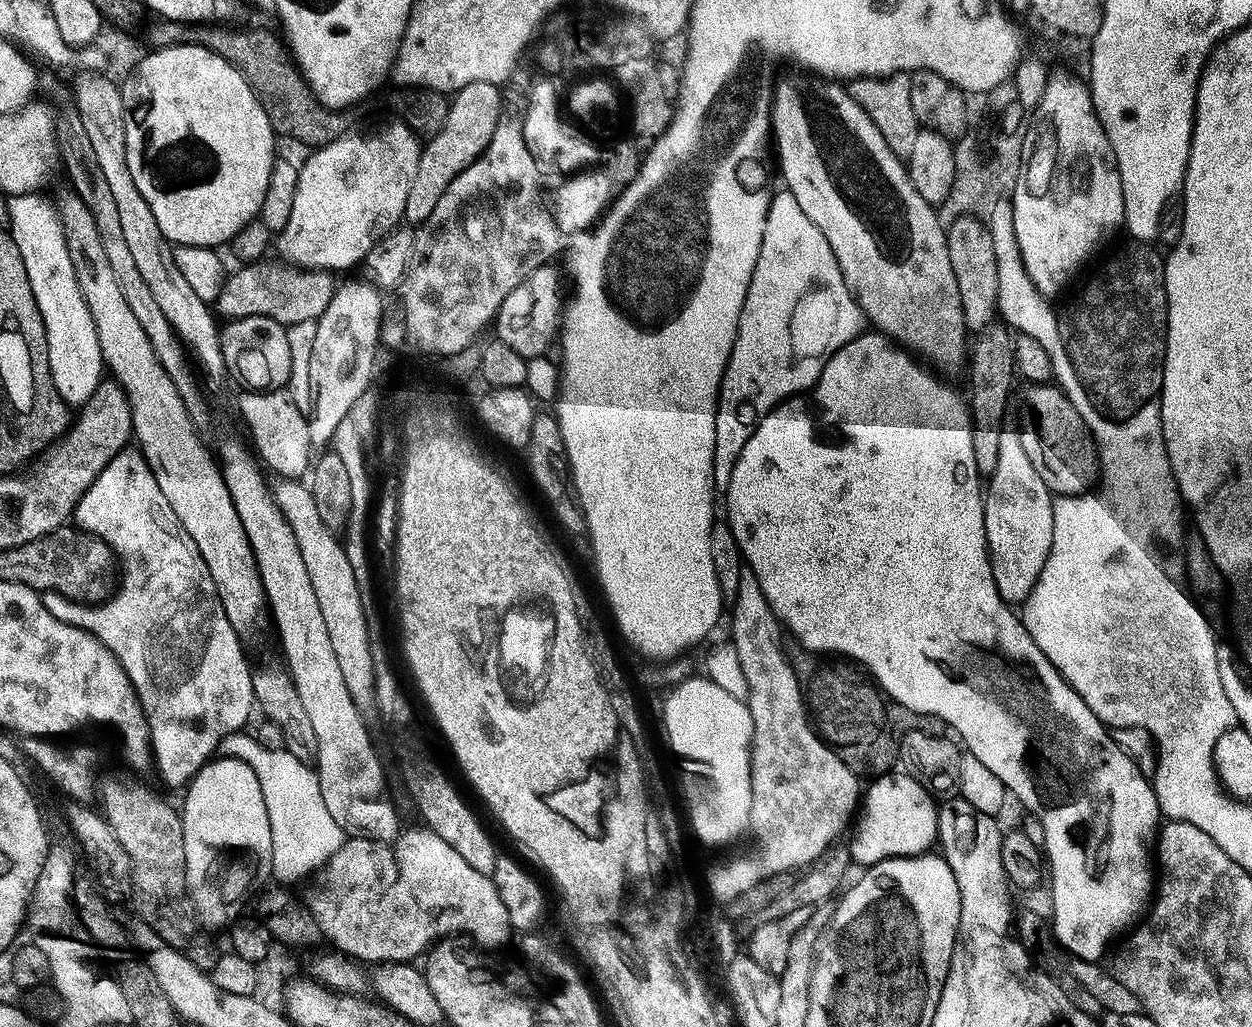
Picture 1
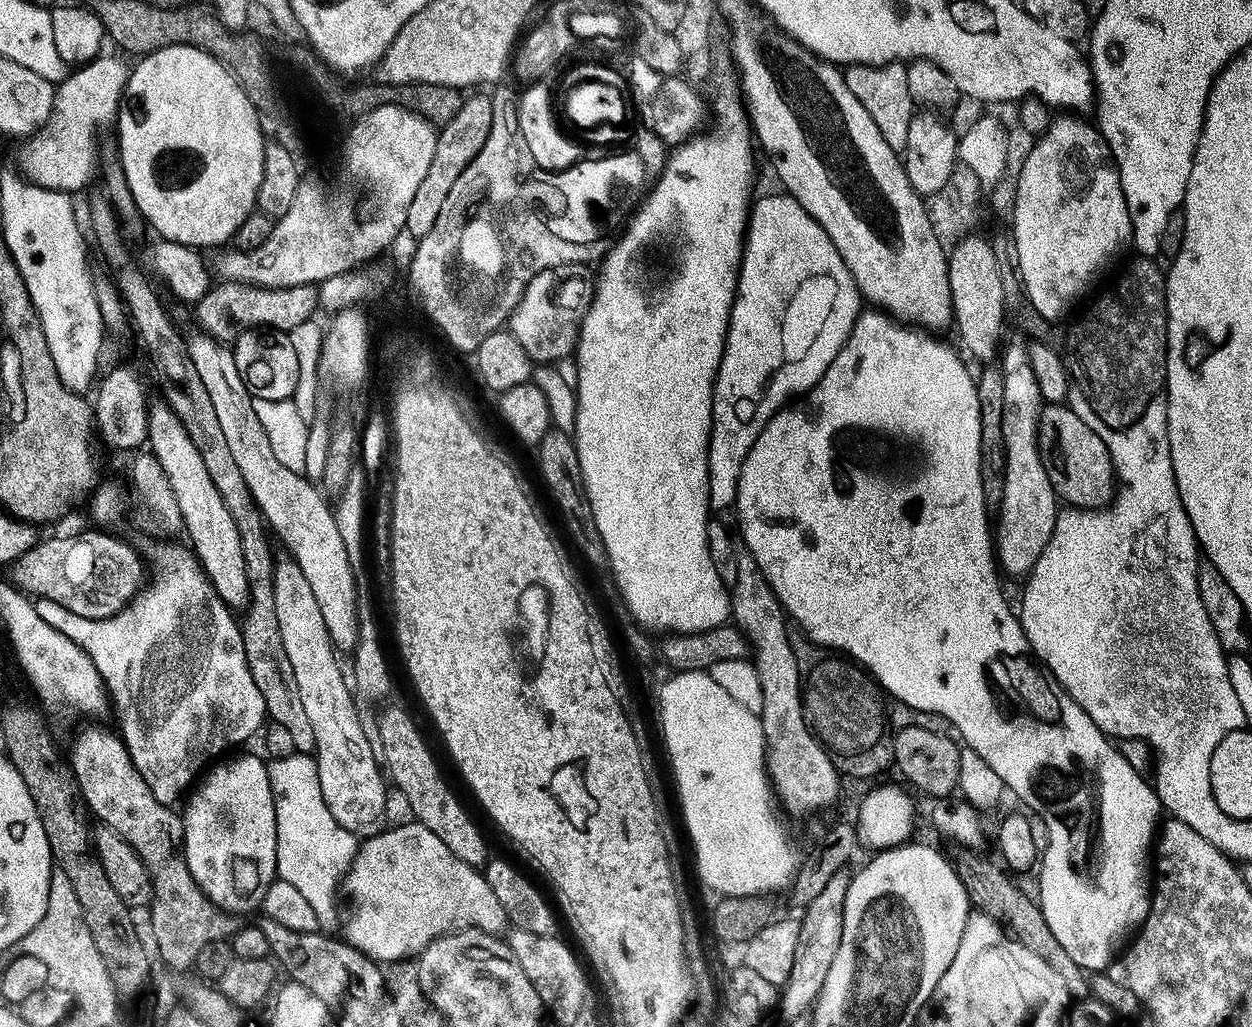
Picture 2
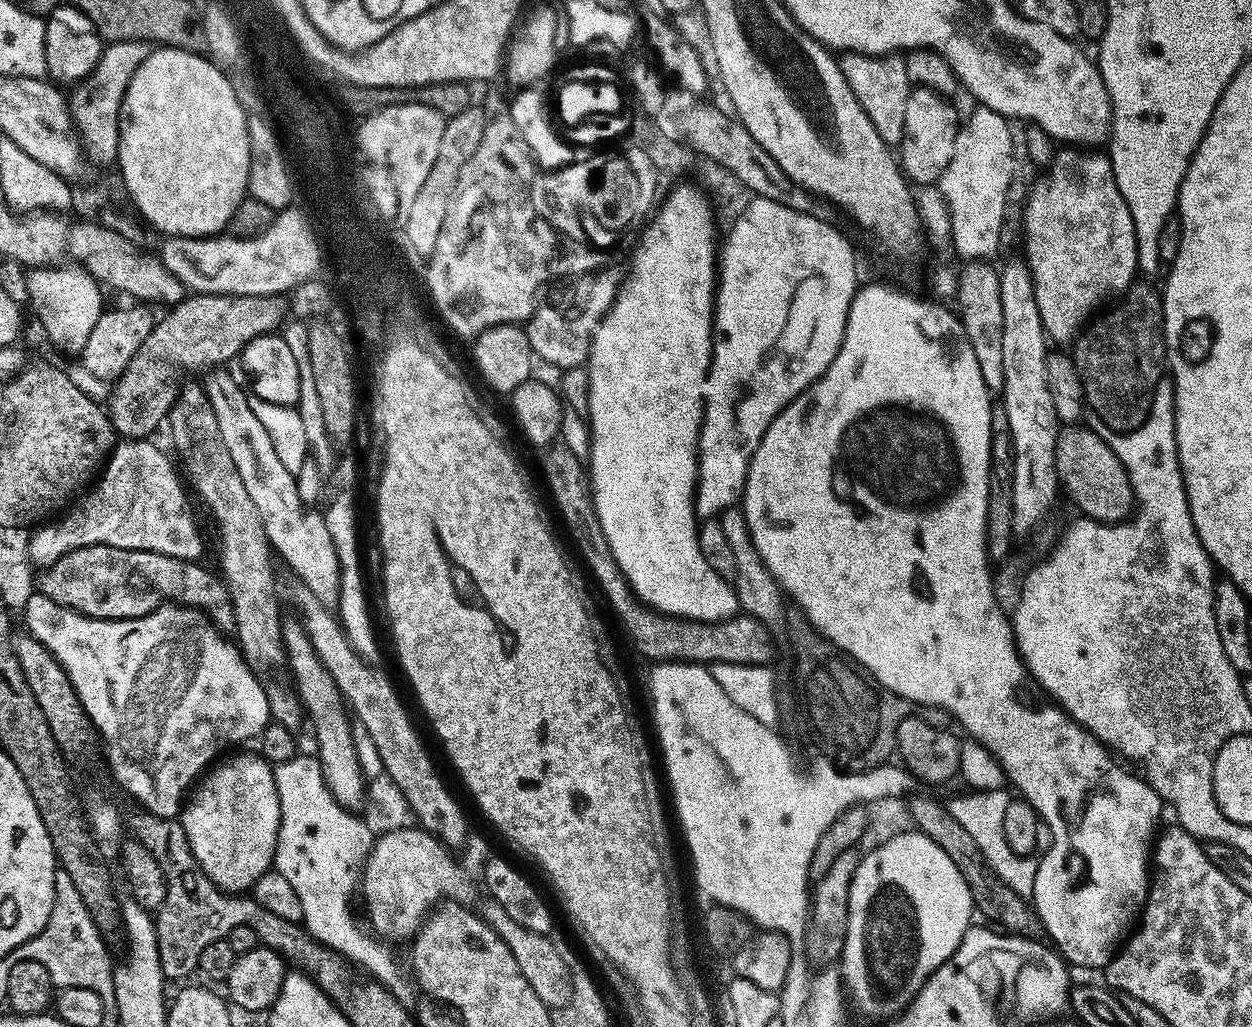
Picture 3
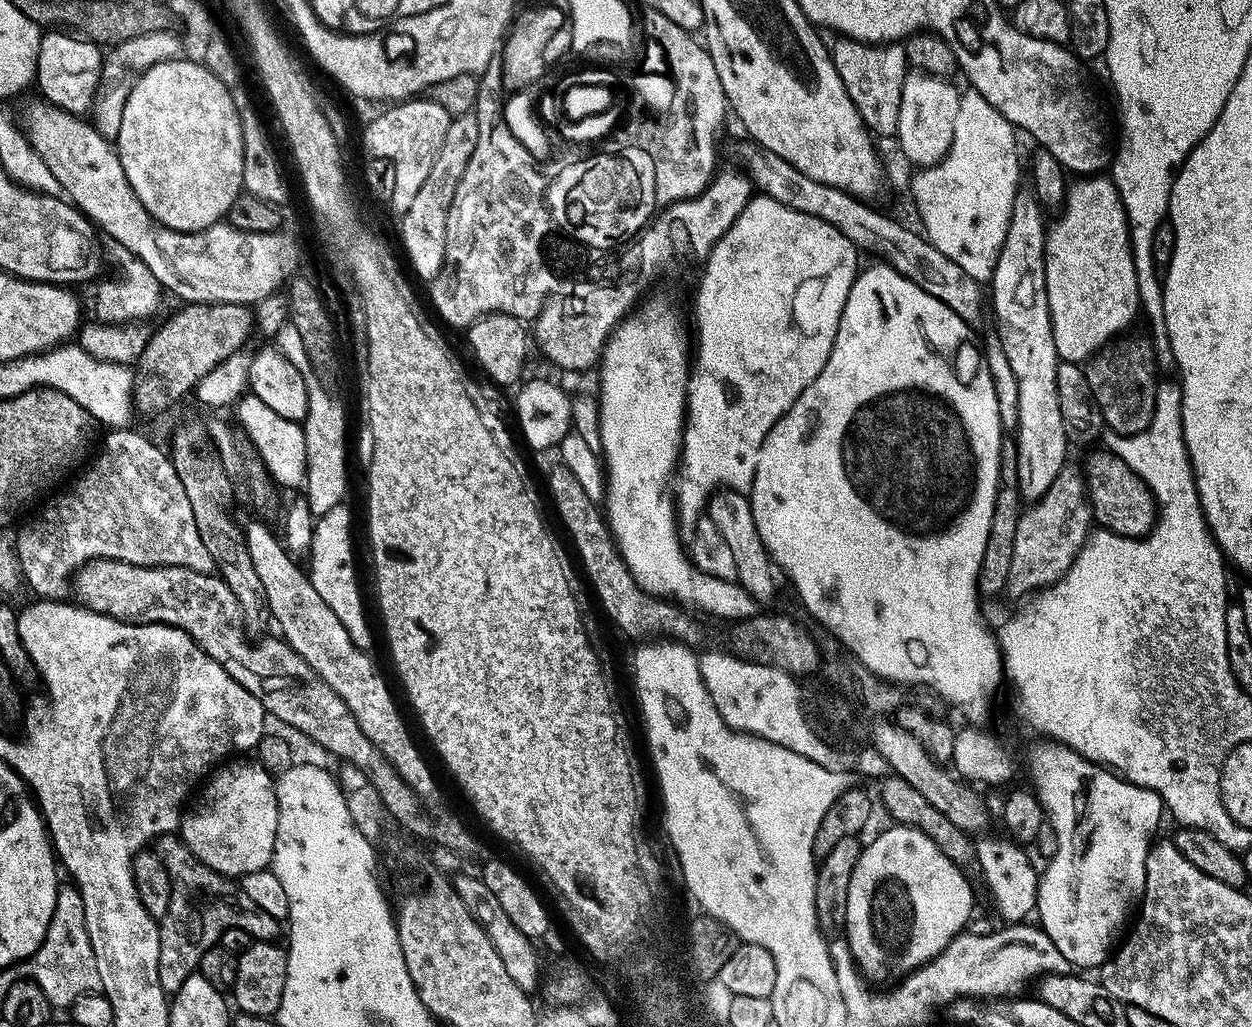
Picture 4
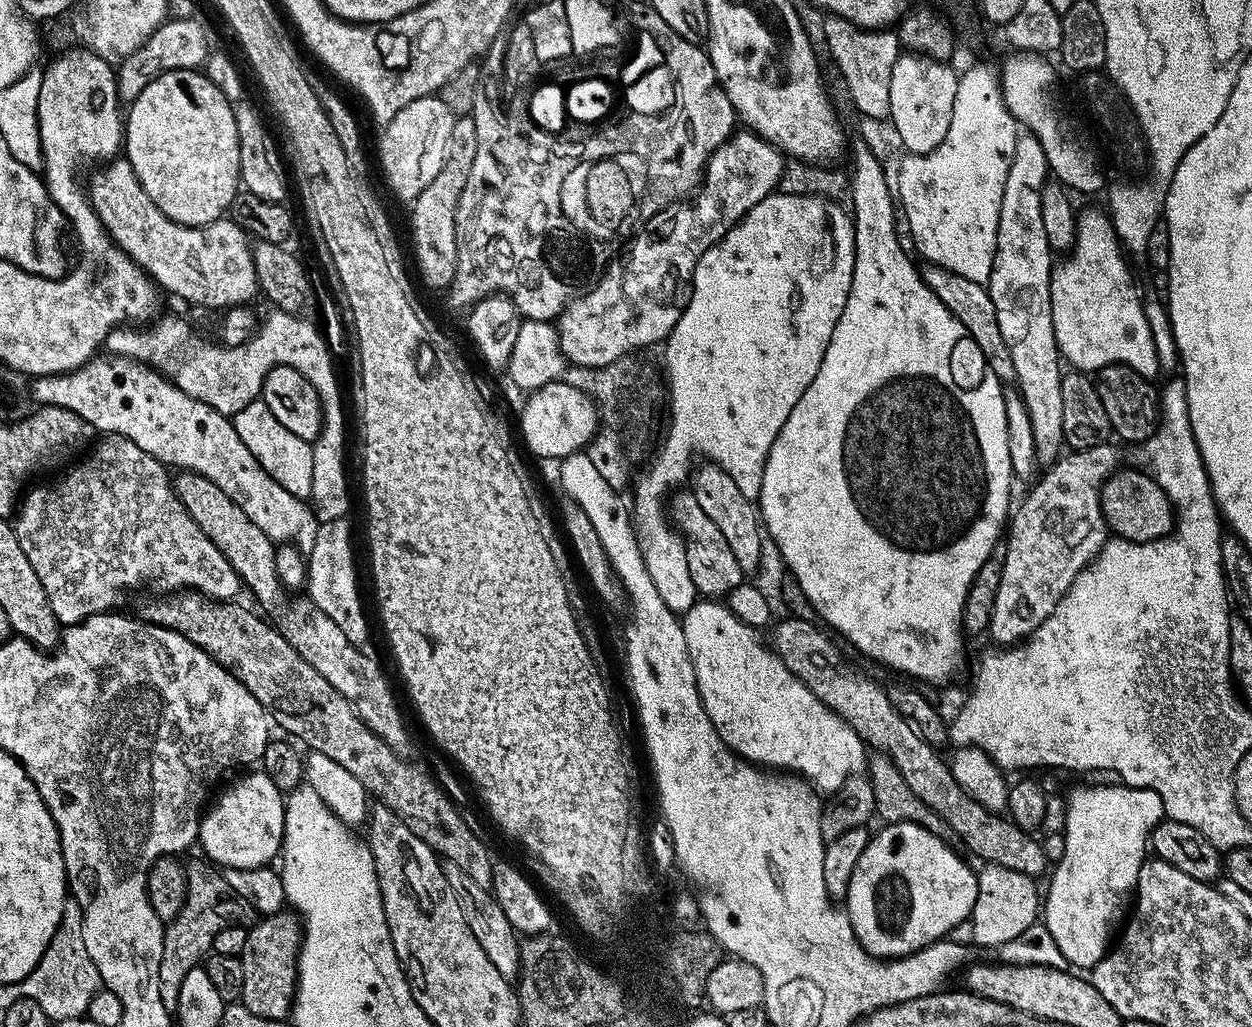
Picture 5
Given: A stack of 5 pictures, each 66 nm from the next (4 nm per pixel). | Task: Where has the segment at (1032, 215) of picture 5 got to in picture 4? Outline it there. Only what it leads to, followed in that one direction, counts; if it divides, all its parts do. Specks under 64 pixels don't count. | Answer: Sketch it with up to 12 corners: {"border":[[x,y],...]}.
{"border":[[1017,191],[996,255],[995,335],[1018,378],[1016,487],[1070,451],[1046,302],[1046,219]]}

